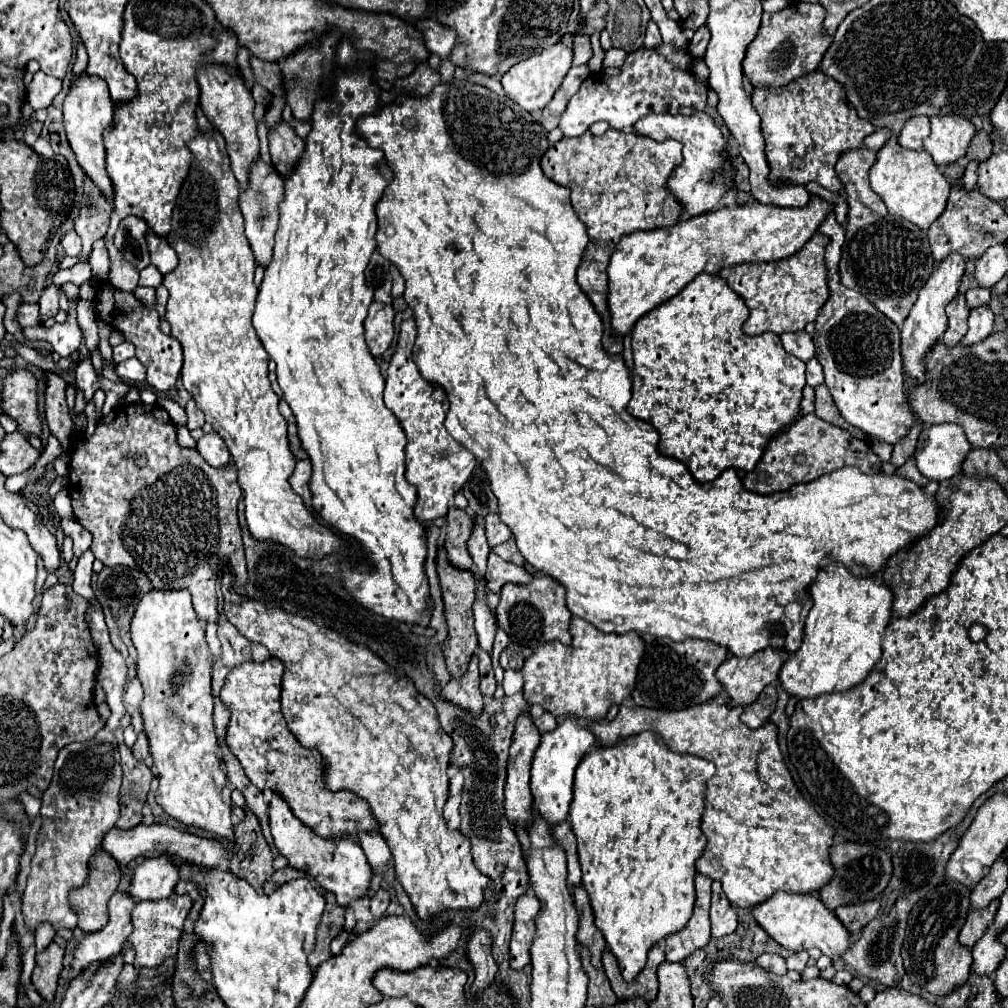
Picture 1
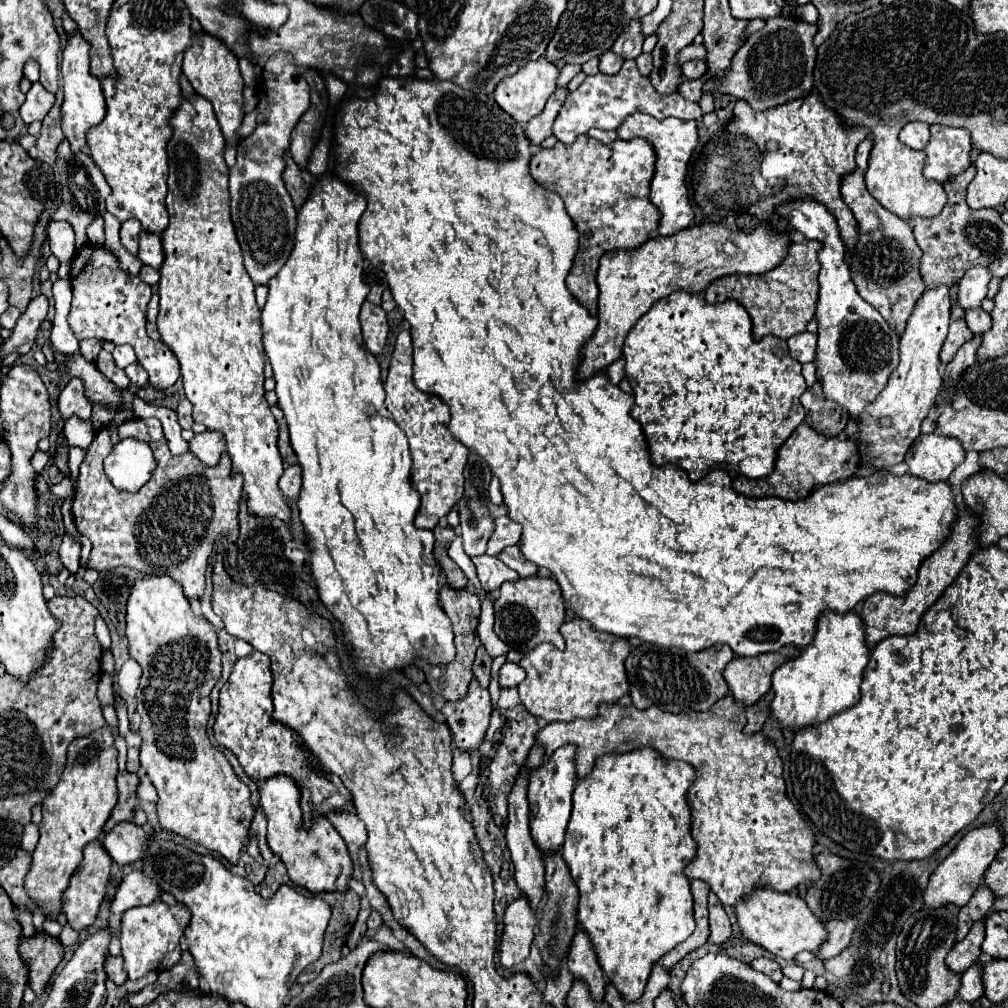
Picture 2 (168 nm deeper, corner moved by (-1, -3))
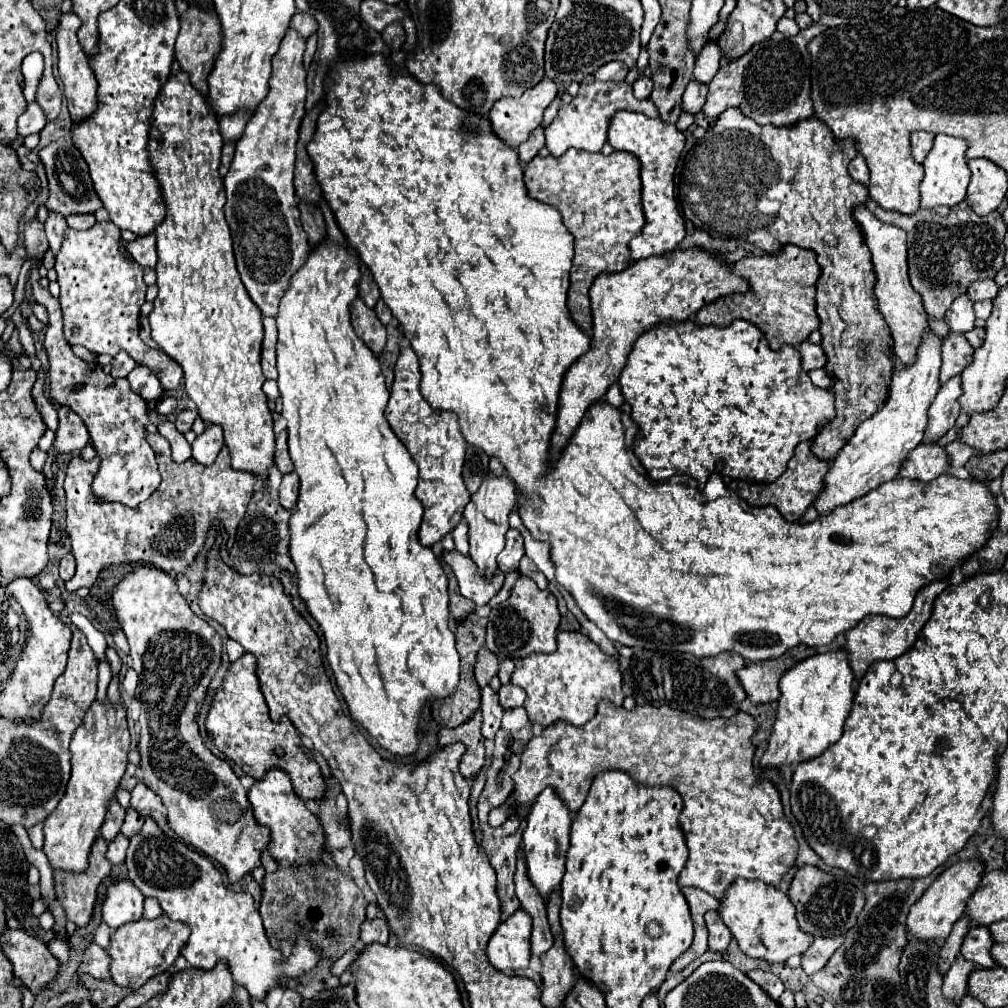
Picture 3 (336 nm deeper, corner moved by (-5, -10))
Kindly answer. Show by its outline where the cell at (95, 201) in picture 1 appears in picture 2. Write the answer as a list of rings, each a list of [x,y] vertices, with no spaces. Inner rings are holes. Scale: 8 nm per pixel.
[[[64,138],[62,144],[58,146],[56,150],[56,164],[54,164],[54,178],[58,182],[58,190],[60,190],[60,196],[62,196],[62,204],[58,206],[56,212],[50,214],[52,220],[66,220],[74,226],[74,232],[76,232],[76,248],[80,248],[82,244],[88,242],[88,236],[86,236],[86,226],[96,218],[100,216],[106,206],[106,198],[110,194],[110,186],[106,184],[100,168],[94,164],[94,160],[86,154],[86,152],[78,152],[74,154],[70,150],[70,144],[68,140]]]

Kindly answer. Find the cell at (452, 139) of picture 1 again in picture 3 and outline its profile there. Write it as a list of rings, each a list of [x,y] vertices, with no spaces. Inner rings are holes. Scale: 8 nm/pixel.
[[[368,57],[362,61],[350,61],[336,65],[330,79],[326,81],[328,107],[318,119],[314,139],[308,143],[308,155],[316,163],[316,179],[322,187],[326,201],[330,203],[340,229],[346,233],[348,243],[358,251],[360,259],[370,267],[374,281],[380,287],[382,299],[390,307],[392,315],[400,321],[404,337],[410,341],[420,361],[422,381],[420,391],[432,409],[448,409],[458,415],[460,431],[464,439],[488,453],[498,457],[506,469],[506,475],[516,483],[518,493],[518,515],[530,535],[538,541],[550,543],[550,559],[556,569],[556,581],[574,597],[584,615],[596,623],[610,641],[626,647],[652,647],[652,651],[680,651],[692,653],[694,657],[712,657],[722,651],[742,655],[746,661],[766,661],[784,655],[788,649],[804,643],[808,647],[830,645],[840,633],[852,629],[866,615],[888,615],[904,617],[910,613],[914,595],[922,585],[938,579],[946,579],[952,569],[982,547],[990,537],[990,529],[998,525],[998,509],[988,485],[982,481],[962,481],[954,475],[940,475],[932,483],[920,483],[914,479],[896,477],[894,481],[882,483],[860,499],[846,505],[834,507],[830,513],[820,515],[812,523],[786,521],[776,507],[750,507],[744,499],[731,496],[730,489],[718,473],[710,477],[710,485],[704,493],[698,491],[690,477],[674,475],[666,481],[652,481],[644,471],[640,459],[632,449],[632,441],[638,435],[638,425],[628,413],[612,407],[604,401],[596,401],[592,409],[580,421],[576,435],[568,439],[566,449],[552,459],[552,431],[558,413],[558,393],[566,369],[580,355],[590,349],[590,337],[570,319],[566,307],[568,277],[574,259],[574,237],[564,227],[562,215],[556,207],[536,201],[528,195],[524,185],[524,169],[518,159],[518,151],[504,143],[492,129],[486,115],[462,111],[452,101],[440,95],[440,87],[422,85],[409,73],[392,73],[384,57]]]

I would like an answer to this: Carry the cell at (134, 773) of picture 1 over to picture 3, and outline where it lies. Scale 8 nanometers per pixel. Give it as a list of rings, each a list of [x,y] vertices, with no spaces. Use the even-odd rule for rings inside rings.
[[[112,801],[108,807],[108,815],[104,819],[104,827],[100,829],[100,833],[106,841],[112,841],[120,833],[120,827],[124,823],[124,815],[126,815],[126,809],[120,807],[118,801]]]

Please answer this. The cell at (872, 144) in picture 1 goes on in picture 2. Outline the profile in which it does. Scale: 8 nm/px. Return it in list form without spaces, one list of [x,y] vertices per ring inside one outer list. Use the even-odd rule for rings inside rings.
[[[868,136],[866,140],[862,140],[856,148],[856,164],[858,168],[864,172],[866,166],[868,166],[868,156],[870,156],[870,150],[872,150],[872,138]]]

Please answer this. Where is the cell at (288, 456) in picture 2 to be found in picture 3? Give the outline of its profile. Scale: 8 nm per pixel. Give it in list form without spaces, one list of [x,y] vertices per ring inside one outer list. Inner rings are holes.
[[[286,431],[278,433],[276,437],[276,467],[282,471],[282,473],[292,473],[294,467],[292,467],[292,459],[288,455],[288,443],[286,443]]]

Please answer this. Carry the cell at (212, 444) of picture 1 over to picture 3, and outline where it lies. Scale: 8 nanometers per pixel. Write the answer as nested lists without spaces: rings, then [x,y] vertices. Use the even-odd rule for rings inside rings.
[[[208,425],[206,431],[198,435],[196,441],[192,443],[192,457],[202,465],[212,465],[222,447],[224,447],[222,429],[216,425]]]

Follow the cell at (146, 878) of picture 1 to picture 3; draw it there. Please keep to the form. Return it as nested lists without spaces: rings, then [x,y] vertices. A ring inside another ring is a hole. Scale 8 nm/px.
[[[118,881],[108,887],[102,903],[102,919],[110,929],[118,929],[128,921],[138,921],[144,909],[144,895],[132,881]]]

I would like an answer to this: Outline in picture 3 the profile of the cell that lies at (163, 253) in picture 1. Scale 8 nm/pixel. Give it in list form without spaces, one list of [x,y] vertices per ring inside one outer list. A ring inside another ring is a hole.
[[[154,233],[144,235],[144,237],[136,237],[134,241],[126,243],[128,253],[134,257],[134,261],[142,267],[150,267],[154,269],[158,263],[158,251],[156,251],[156,237]]]

